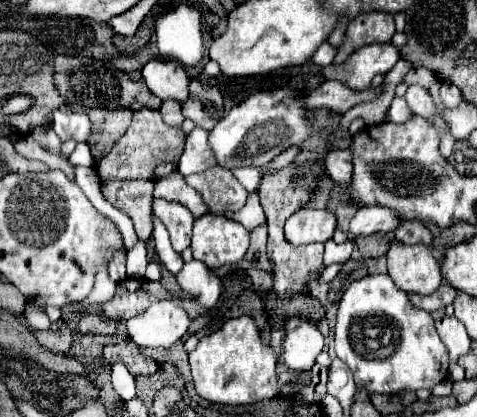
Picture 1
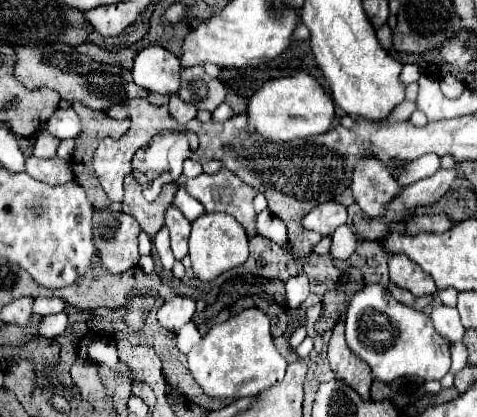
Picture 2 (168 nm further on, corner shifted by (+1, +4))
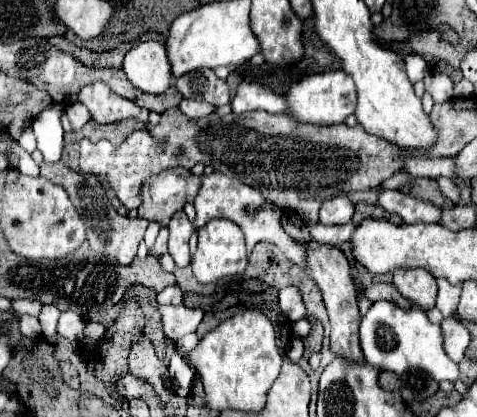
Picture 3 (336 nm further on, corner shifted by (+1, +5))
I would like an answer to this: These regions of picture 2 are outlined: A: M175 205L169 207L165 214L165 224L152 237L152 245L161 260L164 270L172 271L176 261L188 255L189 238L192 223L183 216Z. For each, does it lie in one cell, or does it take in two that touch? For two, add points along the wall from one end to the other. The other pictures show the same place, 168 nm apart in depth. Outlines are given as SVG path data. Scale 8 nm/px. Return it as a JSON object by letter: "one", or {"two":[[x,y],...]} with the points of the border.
{"A":{"two":[[164,226],[169,232],[169,247],[175,261]]}}

